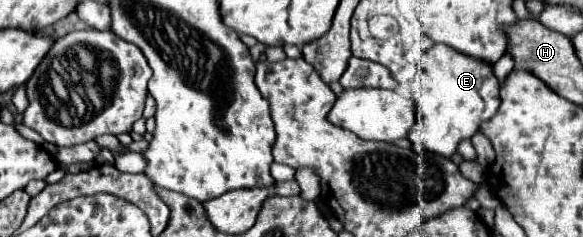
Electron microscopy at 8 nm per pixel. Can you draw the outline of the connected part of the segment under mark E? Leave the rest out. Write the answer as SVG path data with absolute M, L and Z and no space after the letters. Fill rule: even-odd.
M433 44L419 60L419 72L411 80L411 96L417 116L415 128L408 136L413 150L423 155L435 152L447 158L457 152L457 144L463 138L471 138L485 120L491 120L501 104L493 66L445 44Z

